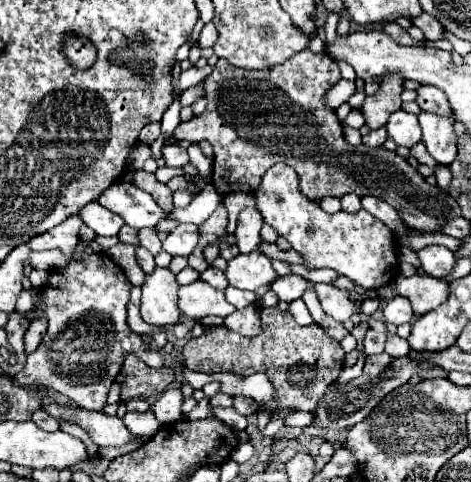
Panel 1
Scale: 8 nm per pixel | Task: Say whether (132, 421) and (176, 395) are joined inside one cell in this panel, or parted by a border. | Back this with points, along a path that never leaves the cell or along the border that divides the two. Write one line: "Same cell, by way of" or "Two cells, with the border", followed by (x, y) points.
Two cells, with the border (150, 409), (153, 411), (153, 416), (156, 416), (156, 419), (161, 424)

